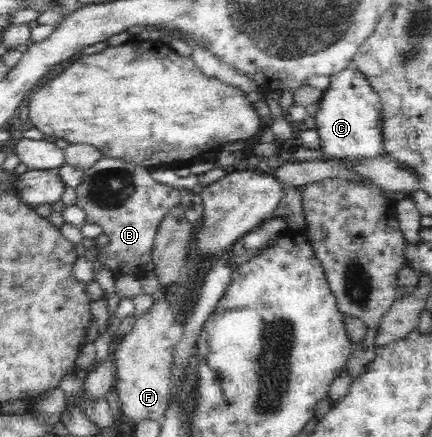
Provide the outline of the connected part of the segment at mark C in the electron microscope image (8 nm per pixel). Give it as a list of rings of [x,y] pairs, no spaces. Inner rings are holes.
[[[348,65],[338,74],[330,76],[330,84],[319,100],[319,109],[311,119],[312,125],[320,135],[322,154],[331,160],[358,162],[376,156],[384,156],[383,149],[383,106],[376,90],[370,86],[368,78]]]

